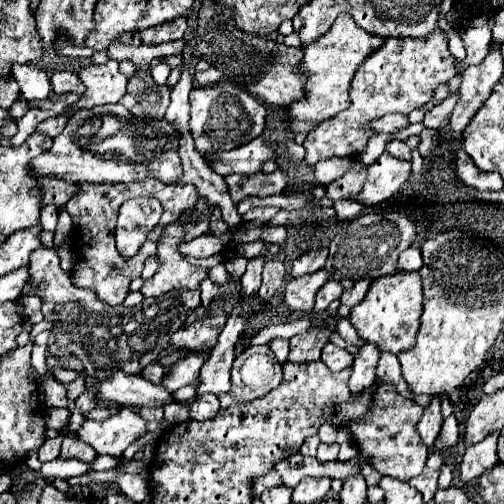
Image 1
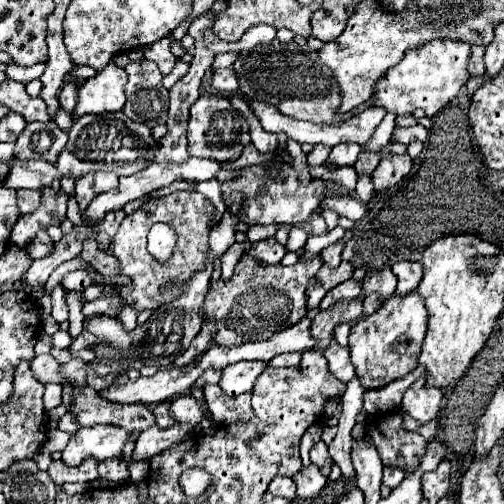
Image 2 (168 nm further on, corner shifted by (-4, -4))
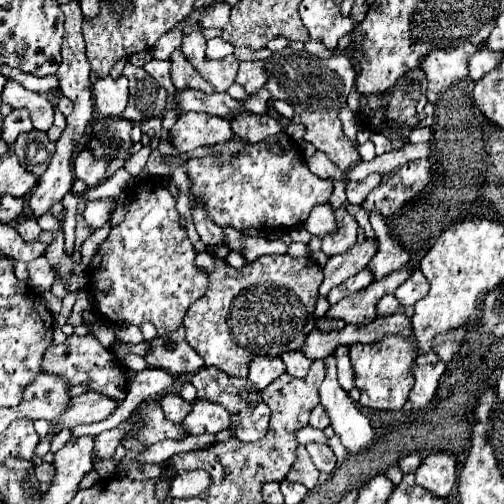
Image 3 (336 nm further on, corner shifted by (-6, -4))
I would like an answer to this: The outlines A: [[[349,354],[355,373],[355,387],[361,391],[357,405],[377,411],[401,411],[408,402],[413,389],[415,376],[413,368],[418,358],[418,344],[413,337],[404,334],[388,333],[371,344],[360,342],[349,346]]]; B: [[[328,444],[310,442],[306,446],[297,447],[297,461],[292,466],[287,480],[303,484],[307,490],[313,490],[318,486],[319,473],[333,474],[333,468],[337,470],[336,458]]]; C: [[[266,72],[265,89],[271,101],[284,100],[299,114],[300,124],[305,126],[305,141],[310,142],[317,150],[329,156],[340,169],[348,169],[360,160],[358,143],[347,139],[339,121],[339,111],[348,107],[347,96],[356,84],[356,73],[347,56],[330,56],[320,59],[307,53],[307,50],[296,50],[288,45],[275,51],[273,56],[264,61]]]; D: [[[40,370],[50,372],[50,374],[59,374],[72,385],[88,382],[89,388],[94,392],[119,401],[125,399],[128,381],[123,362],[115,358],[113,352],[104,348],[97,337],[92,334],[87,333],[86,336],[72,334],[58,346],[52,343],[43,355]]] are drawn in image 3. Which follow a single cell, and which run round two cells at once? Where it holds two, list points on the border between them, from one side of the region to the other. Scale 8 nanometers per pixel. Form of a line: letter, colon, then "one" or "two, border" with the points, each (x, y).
A: one
B: two, border (306, 446), (306, 452), (319, 472)
C: one
D: one

